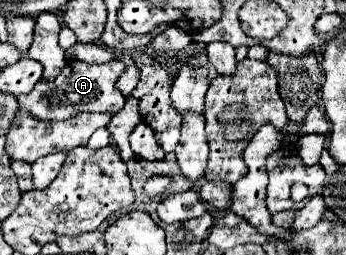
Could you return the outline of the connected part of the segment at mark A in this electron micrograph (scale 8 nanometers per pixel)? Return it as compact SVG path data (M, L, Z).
M69 60L61 74L53 82L37 82L37 86L27 94L17 98L29 114L41 120L65 120L79 112L103 112L115 114L123 108L125 96L115 88L115 80L123 72L123 62L105 62L105 64L85 64L79 60Z

